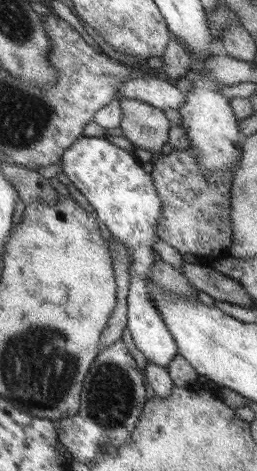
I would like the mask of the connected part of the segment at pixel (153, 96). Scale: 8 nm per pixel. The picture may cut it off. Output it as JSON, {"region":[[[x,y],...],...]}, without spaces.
{"region":[[[137,76],[127,78],[119,84],[118,97],[135,98],[147,102],[157,109],[177,109],[183,107],[187,100],[186,93],[170,82],[155,78],[154,76]]]}

